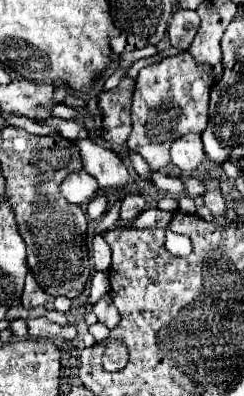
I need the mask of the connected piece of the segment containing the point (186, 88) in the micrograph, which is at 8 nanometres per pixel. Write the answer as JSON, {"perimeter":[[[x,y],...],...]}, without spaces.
{"perimeter":[[[178,53],[158,63],[144,67],[136,79],[132,101],[132,133],[128,149],[142,155],[152,171],[160,171],[170,163],[170,145],[182,133],[202,133],[208,123],[208,97],[214,85],[214,75],[206,65],[198,65],[194,57]]]}

